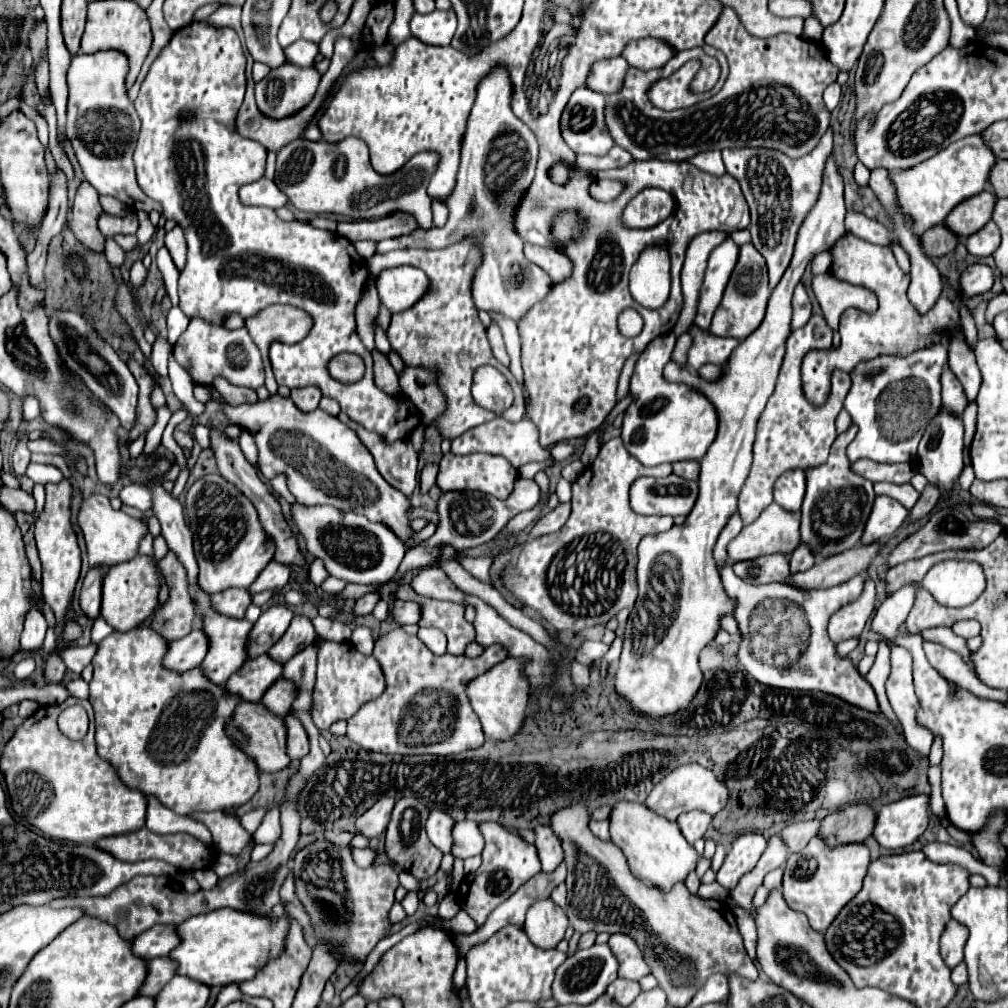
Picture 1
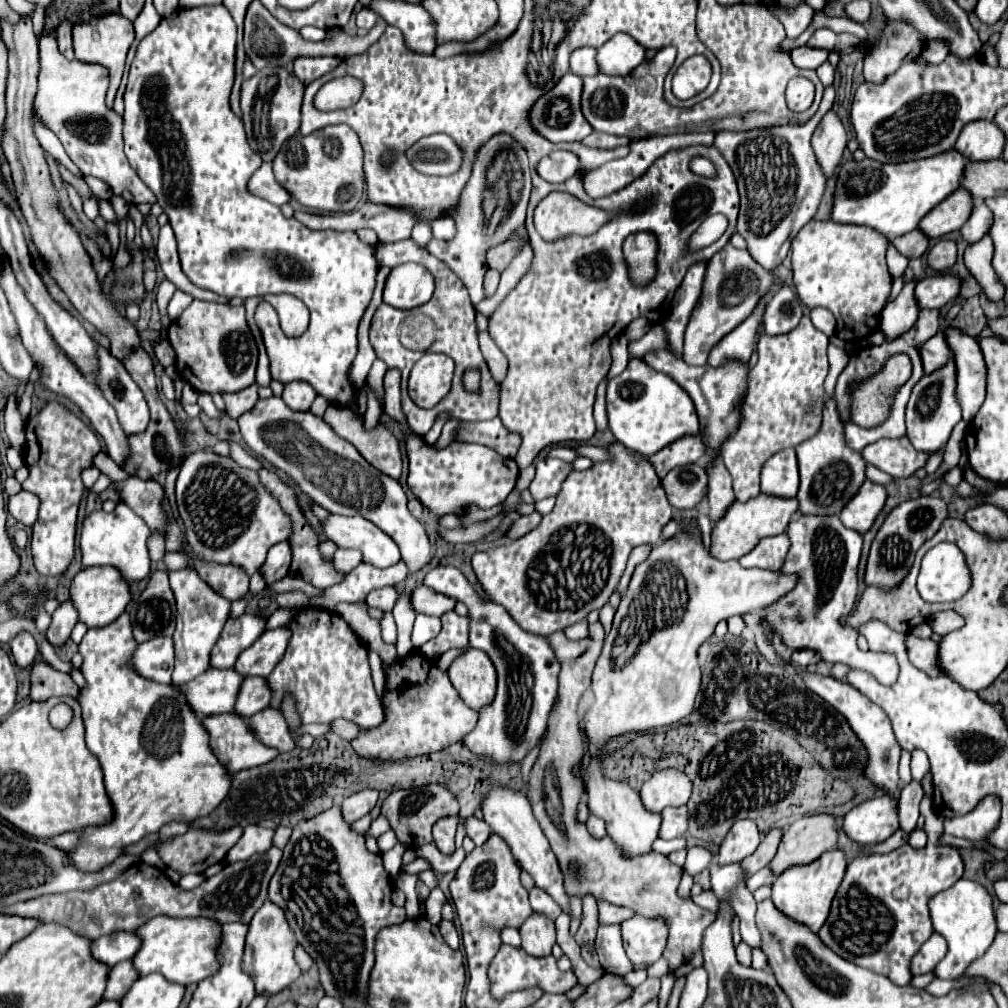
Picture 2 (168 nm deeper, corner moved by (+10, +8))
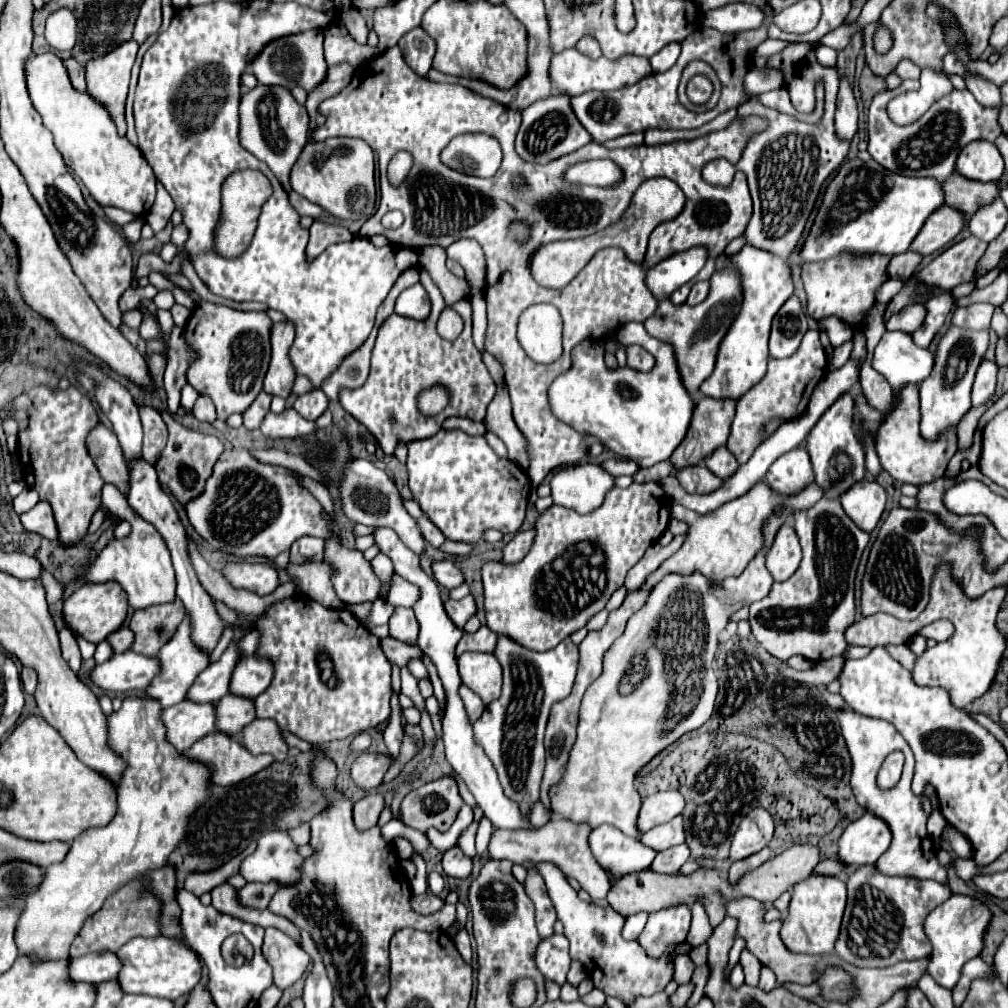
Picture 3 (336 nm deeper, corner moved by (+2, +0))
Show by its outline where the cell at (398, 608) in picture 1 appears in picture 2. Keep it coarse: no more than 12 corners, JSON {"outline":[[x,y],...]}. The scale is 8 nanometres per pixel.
{"outline":[[425,585],[413,591],[417,613],[441,617],[457,599]]}

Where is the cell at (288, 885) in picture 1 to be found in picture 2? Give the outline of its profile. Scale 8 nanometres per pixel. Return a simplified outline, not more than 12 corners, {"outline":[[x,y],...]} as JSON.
{"outline":[[265,901],[249,923],[243,969],[271,997],[301,975],[285,913]]}

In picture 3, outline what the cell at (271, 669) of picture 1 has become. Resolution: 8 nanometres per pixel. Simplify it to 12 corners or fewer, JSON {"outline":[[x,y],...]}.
{"outline":[[181,701],[161,715],[167,739],[187,751],[215,731],[213,705]]}

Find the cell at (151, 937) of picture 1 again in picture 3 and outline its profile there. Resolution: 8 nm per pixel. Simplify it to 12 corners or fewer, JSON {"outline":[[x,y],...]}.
{"outline":[[115,953],[71,959],[71,979],[103,983],[117,979]]}

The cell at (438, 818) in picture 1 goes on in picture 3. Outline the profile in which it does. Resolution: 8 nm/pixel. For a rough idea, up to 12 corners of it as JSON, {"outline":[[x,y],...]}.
{"outline":[[459,847],[443,853],[449,877],[467,877],[471,859]]}

